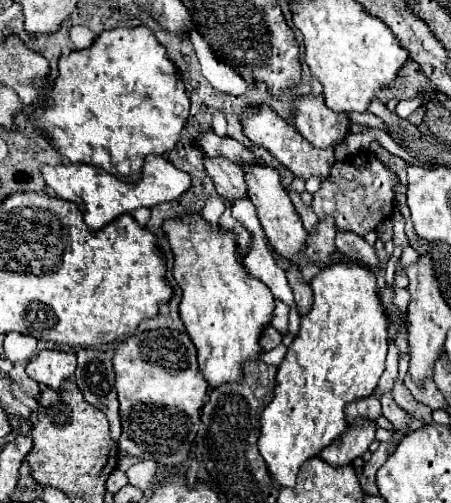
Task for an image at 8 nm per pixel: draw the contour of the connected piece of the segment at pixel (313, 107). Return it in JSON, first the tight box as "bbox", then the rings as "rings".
{"bbox":[296,96,350,148],"rings":[[[306,96],[296,102],[296,130],[314,148],[336,148],[350,136],[350,120],[332,112],[322,96]]]}

